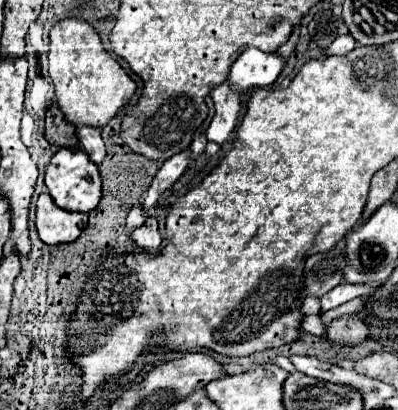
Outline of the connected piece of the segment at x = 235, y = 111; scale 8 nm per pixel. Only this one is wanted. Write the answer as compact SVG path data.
M224 82L212 90L212 100L216 106L216 114L212 118L212 124L206 130L206 138L208 142L216 142L218 146L222 146L238 124L240 94L230 90L228 82Z

